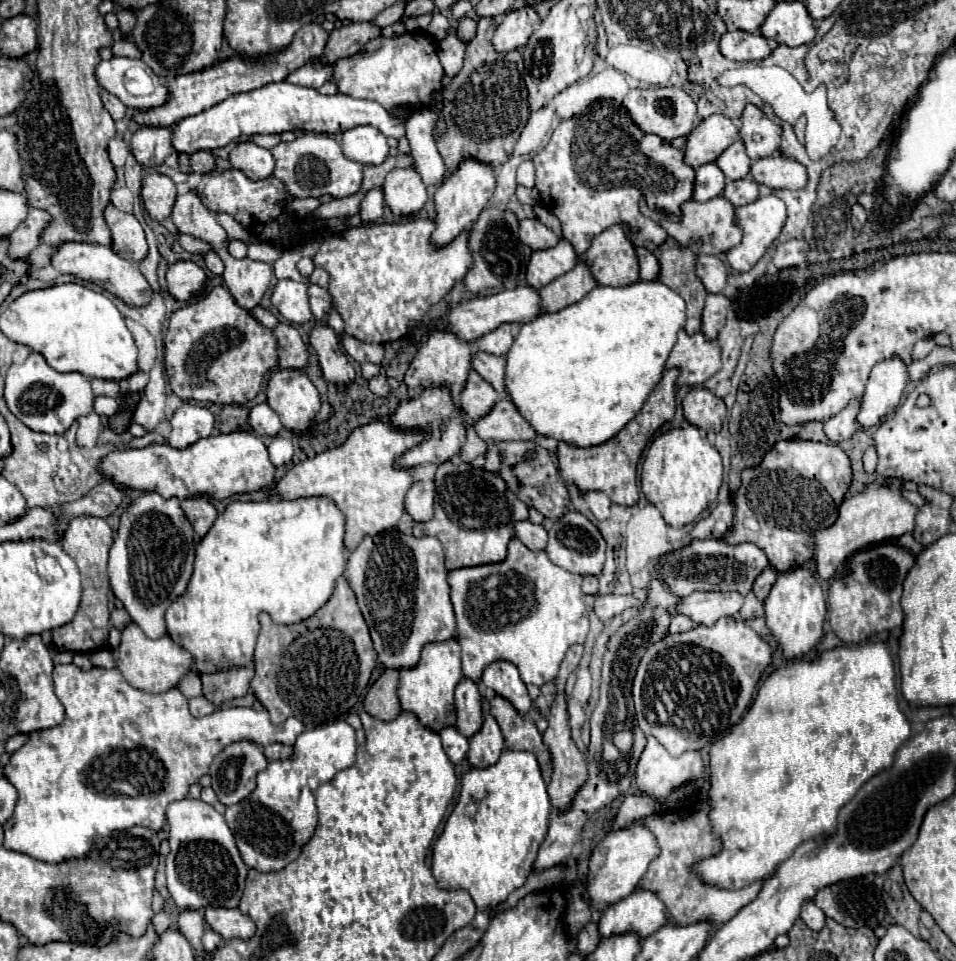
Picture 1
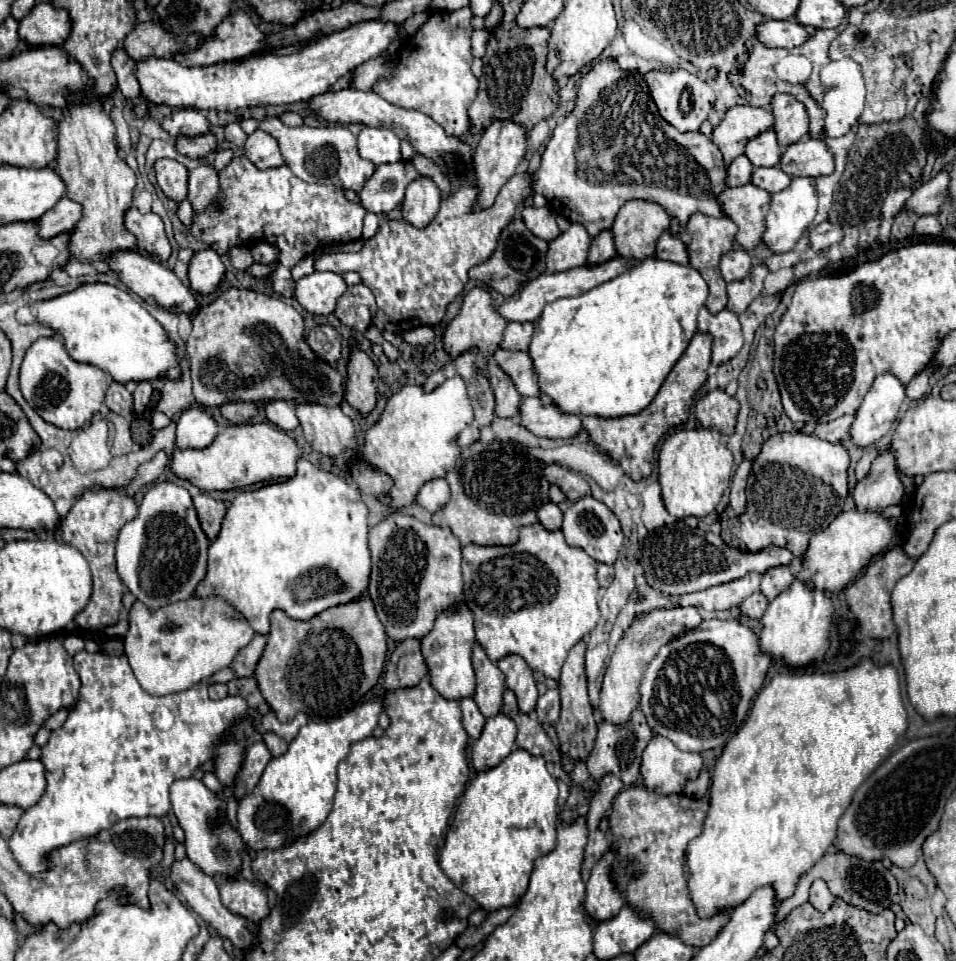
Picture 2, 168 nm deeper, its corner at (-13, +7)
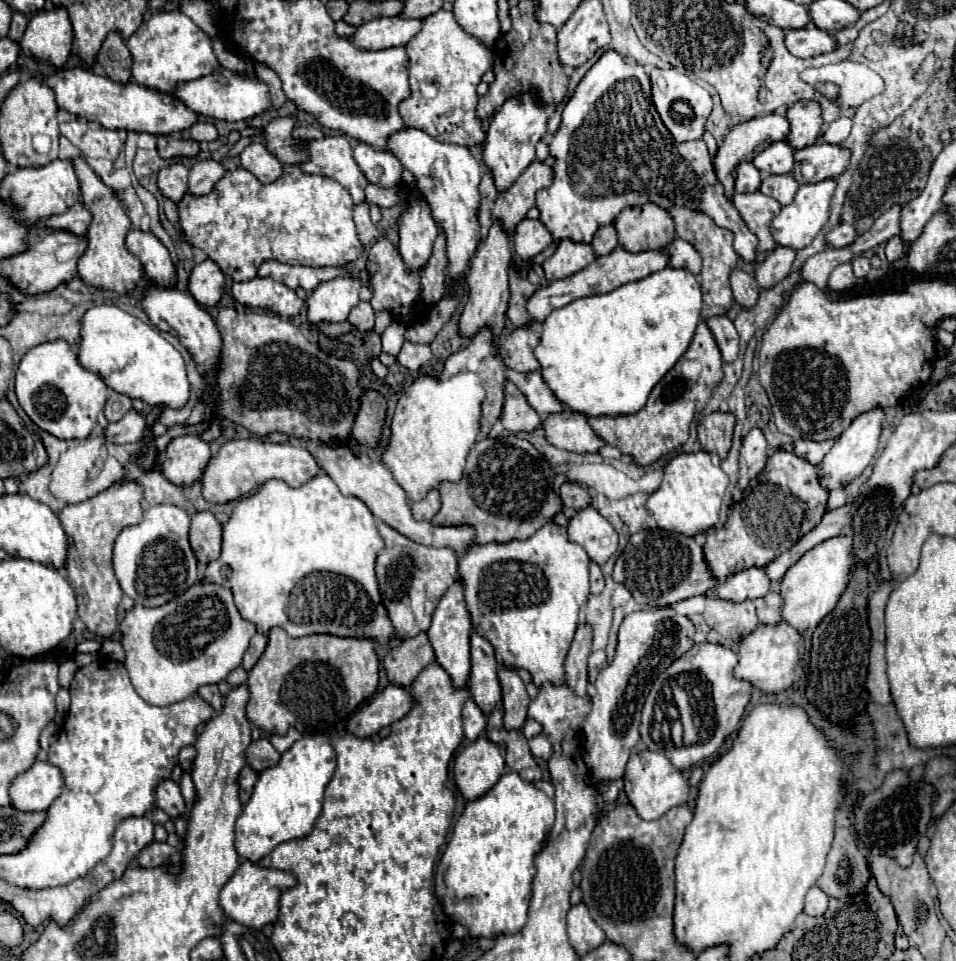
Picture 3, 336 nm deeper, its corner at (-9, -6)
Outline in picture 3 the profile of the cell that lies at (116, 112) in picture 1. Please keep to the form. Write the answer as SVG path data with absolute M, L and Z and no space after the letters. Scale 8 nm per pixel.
M113 31L107 35L107 39L99 49L97 61L105 69L107 77L111 77L113 81L119 81L119 83L131 81L131 65L133 65L131 53L119 31Z

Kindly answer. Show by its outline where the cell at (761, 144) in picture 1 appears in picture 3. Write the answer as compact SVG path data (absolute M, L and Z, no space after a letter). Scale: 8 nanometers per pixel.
M797 101L789 107L787 119L791 123L791 133L787 141L795 145L795 149L803 149L807 145L815 145L821 137L821 105L817 101Z

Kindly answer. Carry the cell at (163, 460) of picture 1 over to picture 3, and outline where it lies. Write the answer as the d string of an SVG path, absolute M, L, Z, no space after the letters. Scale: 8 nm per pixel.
M259 437L249 439L237 439L225 443L219 453L209 461L201 485L203 485L203 497L211 503L229 503L235 501L259 485L263 485L269 479L281 479L291 487L301 487L309 479L317 477L321 473L321 467L317 465L315 457L303 449L289 443L267 443Z

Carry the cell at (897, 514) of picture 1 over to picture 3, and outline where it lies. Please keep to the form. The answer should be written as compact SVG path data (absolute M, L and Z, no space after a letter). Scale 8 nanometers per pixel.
M851 535L845 537L831 537L811 551L807 551L795 565L787 569L781 579L779 595L783 599L781 617L799 633L813 629L819 621L837 605L843 589L847 587L847 577L851 567L855 565L855 557L851 555Z

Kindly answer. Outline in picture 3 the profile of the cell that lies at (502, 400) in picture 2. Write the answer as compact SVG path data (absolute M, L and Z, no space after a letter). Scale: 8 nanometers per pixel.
M507 381L507 389L505 389L507 397L505 397L505 405L503 405L503 427L507 431L513 433L521 433L521 431L535 431L541 427L543 419L541 415L527 403L525 395L511 383Z

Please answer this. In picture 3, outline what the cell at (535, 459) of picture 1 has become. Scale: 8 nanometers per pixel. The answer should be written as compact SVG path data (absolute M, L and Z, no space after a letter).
M571 481L561 485L559 495L561 495L561 501L563 501L565 507L571 507L571 509L577 509L577 511L589 507L589 503L591 503L591 497L589 497L587 489L577 485L577 483L571 483Z

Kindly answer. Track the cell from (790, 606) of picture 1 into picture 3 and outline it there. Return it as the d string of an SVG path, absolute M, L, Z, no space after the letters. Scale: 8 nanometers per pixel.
M787 623L779 625L759 625L753 633L749 633L741 645L739 645L739 661L733 669L733 675L737 679L749 681L753 687L761 689L767 695L777 695L793 685L793 673L799 665L799 649L801 649L803 637L801 633L795 633Z

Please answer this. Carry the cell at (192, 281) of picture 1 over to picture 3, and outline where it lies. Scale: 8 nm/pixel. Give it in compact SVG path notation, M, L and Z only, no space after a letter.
M211 259L195 265L189 277L189 293L203 307L215 307L221 301L225 287L225 275Z

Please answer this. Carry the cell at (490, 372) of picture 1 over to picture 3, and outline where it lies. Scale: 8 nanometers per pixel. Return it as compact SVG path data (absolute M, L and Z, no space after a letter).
M509 369L507 379L511 383L515 383L519 389L523 389L523 395L527 397L527 401L531 401L531 407L539 415L551 415L551 413L559 413L559 411L567 409L553 395L553 391L547 387L547 383L543 381L539 371L535 371L535 373L515 373L513 369Z

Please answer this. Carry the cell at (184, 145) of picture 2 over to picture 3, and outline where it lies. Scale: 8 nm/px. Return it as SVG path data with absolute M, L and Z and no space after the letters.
M157 135L157 151L163 159L193 157L199 153L199 143L177 135Z

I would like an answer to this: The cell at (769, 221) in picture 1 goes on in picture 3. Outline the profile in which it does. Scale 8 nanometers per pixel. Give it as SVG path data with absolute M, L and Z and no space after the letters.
M823 179L819 183L805 183L799 187L793 203L781 209L779 217L771 223L771 233L779 245L791 245L793 249L807 247L815 235L823 229L823 225L829 221L829 203L833 197L833 191L837 187L835 179Z

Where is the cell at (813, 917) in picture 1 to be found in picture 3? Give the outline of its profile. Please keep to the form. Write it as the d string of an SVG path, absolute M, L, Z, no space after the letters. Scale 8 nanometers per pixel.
M811 887L809 891L807 891L807 897L805 897L805 913L807 915L813 915L813 917L817 917L817 915L823 915L825 911L827 911L827 895L819 889L819 887Z

